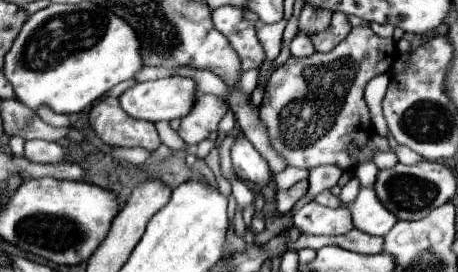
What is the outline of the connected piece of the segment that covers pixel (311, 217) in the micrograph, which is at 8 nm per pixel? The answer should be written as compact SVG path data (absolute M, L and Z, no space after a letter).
M314 201L294 213L294 225L310 235L342 235L354 229L348 209L330 209Z

